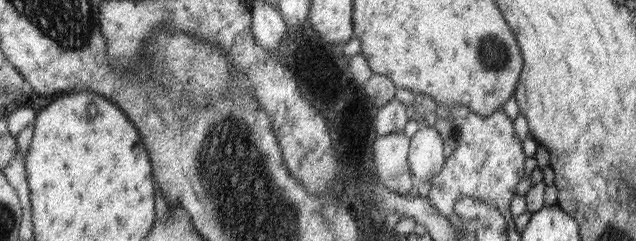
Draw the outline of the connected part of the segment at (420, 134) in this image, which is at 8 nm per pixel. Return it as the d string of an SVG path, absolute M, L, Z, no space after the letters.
M423 124L419 125L417 132L410 139L408 163L411 172L413 172L415 182L420 184L423 181L430 180L441 171L446 161L445 151L443 150L445 142L434 126L425 126Z

